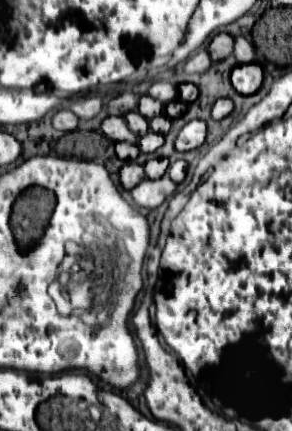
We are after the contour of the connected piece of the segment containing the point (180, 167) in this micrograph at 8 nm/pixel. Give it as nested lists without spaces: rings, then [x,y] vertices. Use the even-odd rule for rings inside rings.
[[[174,161],[170,167],[168,167],[168,175],[172,181],[180,183],[184,179],[184,173],[186,173],[186,163],[184,161]]]

